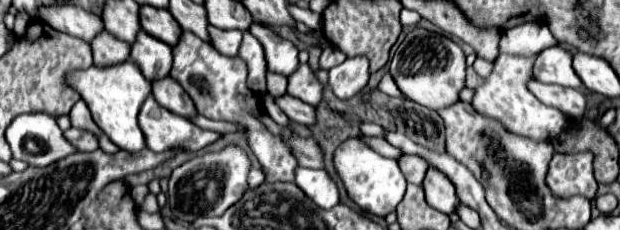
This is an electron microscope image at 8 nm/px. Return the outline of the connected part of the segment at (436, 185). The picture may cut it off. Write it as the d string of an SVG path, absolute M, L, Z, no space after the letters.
M430 168L428 174L426 174L424 192L426 192L426 200L432 208L436 208L438 212L456 214L456 208L458 208L458 202L460 202L458 196L456 196L456 188L436 168Z

